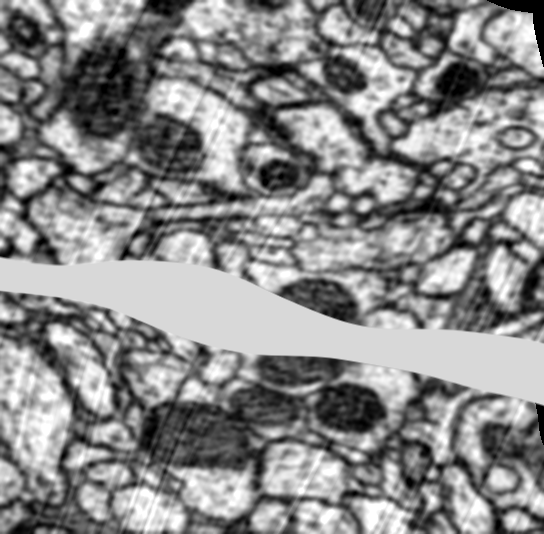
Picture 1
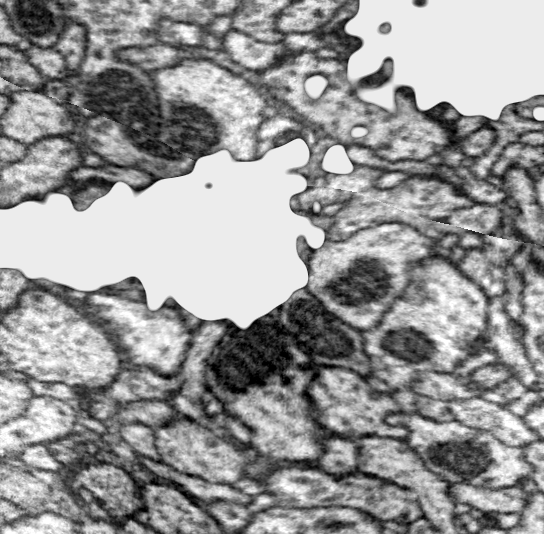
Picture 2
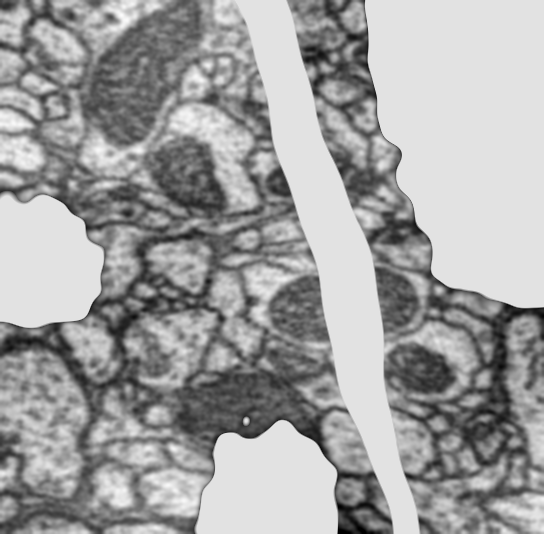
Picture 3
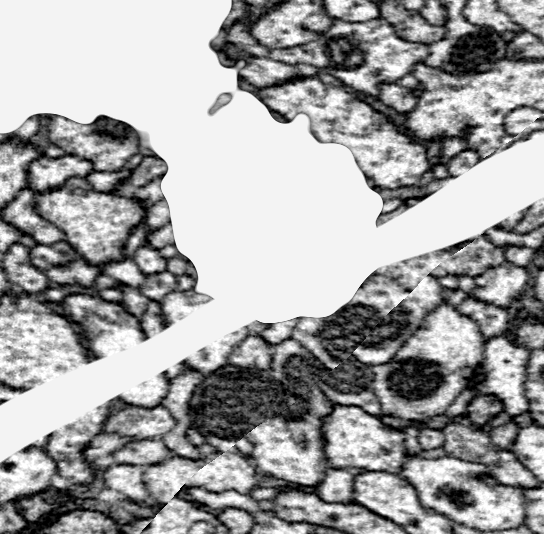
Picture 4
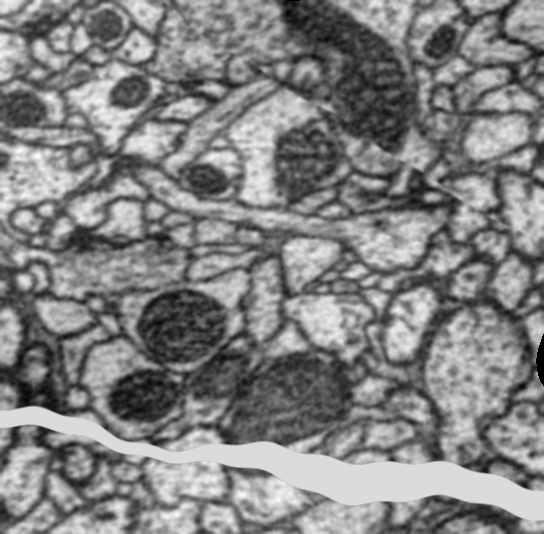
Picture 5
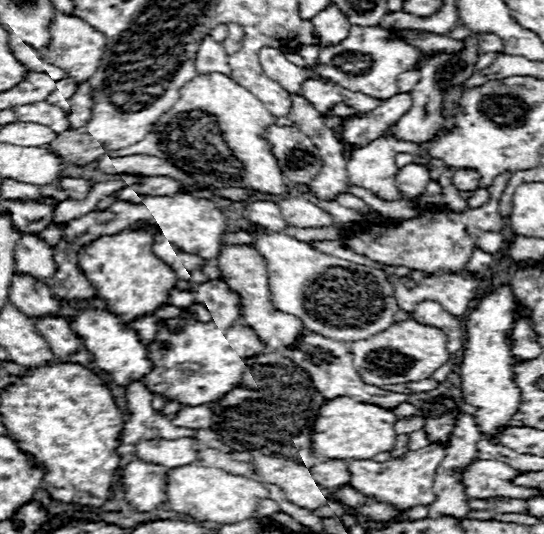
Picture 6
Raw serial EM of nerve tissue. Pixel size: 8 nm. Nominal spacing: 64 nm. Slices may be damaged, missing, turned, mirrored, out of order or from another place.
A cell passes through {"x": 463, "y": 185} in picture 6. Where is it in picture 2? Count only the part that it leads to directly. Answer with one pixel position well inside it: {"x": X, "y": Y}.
{"x": 476, "y": 145}

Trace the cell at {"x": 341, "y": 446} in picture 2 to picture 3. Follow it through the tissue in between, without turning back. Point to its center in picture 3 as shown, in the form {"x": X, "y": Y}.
{"x": 348, "y": 491}

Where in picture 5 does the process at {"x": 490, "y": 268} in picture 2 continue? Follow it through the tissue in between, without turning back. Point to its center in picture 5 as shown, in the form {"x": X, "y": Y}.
{"x": 72, "y": 349}

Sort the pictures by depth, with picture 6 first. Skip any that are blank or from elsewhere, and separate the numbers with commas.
6, 3, 5, 1, 4, 2

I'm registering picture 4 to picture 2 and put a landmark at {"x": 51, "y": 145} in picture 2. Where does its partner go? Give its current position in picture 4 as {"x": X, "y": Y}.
{"x": 17, "y": 139}

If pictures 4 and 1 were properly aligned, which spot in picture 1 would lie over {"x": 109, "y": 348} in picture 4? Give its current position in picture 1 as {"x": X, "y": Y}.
{"x": 87, "y": 385}

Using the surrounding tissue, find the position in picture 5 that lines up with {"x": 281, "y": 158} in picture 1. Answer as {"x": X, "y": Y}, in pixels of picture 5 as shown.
{"x": 202, "y": 160}

